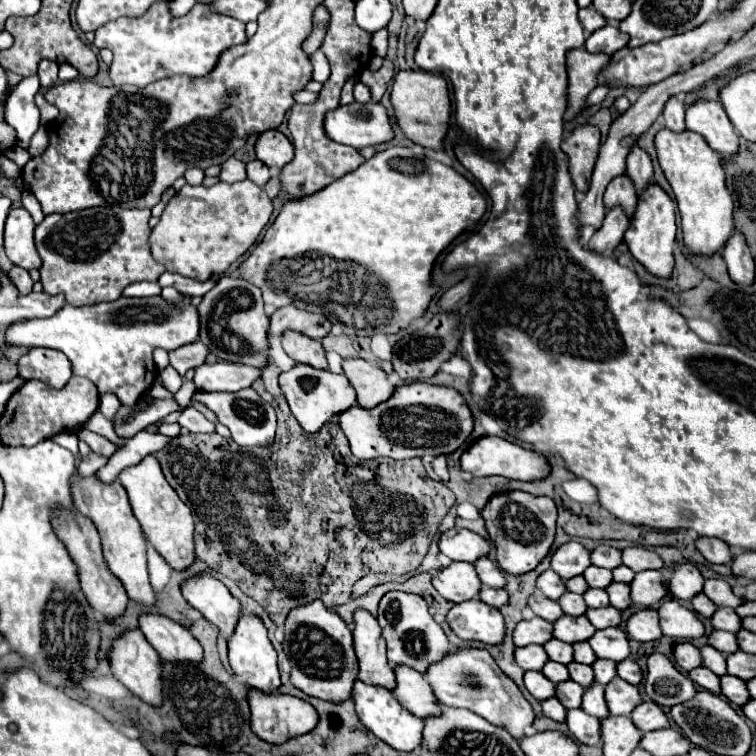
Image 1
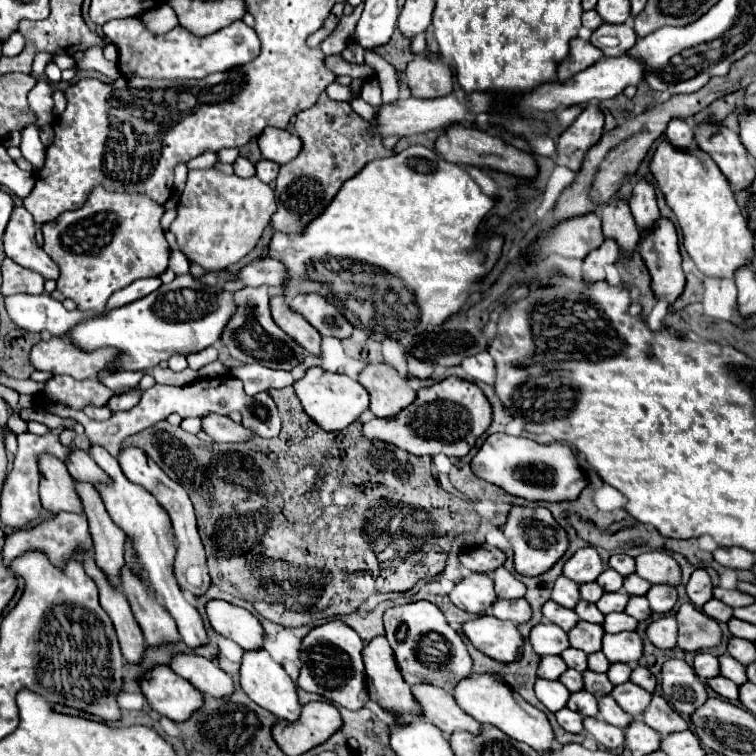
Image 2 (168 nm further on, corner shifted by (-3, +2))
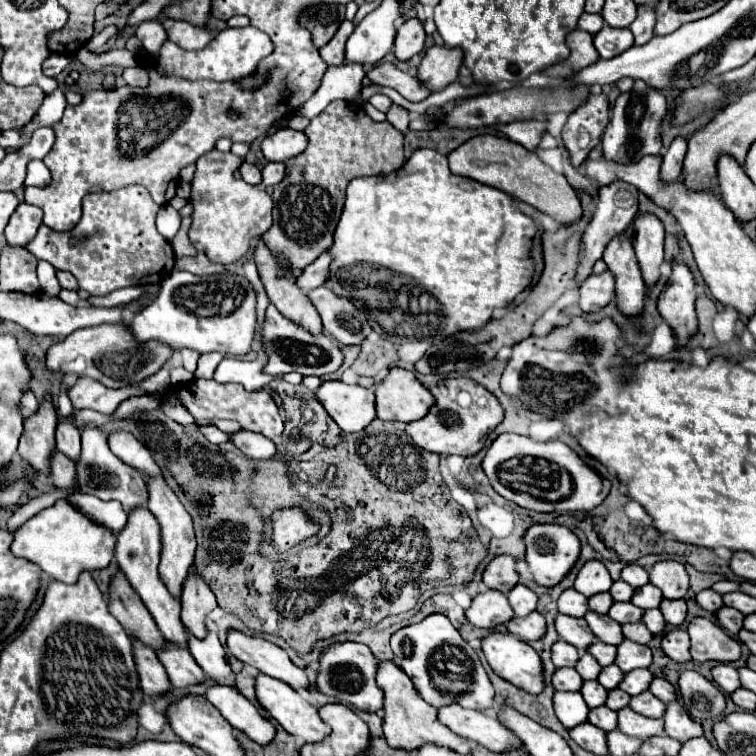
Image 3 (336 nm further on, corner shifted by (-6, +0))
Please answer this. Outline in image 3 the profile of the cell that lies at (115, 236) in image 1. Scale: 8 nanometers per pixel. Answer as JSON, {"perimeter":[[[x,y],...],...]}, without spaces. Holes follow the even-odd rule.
{"perimeter":[[[142,186],[86,194],[82,218],[70,232],[54,232],[42,224],[34,240],[26,244],[26,250],[38,260],[50,262],[56,270],[72,272],[78,278],[80,290],[92,296],[106,296],[124,286],[158,284],[174,270],[172,246],[154,224],[158,208]]]}

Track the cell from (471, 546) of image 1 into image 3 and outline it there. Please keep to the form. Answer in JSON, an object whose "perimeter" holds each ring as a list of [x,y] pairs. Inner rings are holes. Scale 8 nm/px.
{"perimeter":[[[496,556],[488,564],[482,580],[484,580],[484,584],[490,590],[498,590],[502,594],[508,594],[510,588],[514,588],[518,584],[518,572],[516,572],[514,558],[510,558],[510,556]]]}

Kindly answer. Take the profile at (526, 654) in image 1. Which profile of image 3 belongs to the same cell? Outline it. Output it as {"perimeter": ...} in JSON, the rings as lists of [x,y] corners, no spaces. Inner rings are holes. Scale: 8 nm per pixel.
{"perimeter":[[[562,668],[556,670],[552,676],[552,684],[556,690],[566,690],[566,692],[580,692],[584,680],[578,676],[574,668]]]}

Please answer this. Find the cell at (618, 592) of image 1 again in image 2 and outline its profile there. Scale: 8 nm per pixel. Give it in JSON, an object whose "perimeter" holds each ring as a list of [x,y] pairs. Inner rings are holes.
{"perimeter":[[[629,596],[629,602],[625,606],[625,612],[637,620],[645,620],[651,610],[649,610],[649,602],[645,596]]]}

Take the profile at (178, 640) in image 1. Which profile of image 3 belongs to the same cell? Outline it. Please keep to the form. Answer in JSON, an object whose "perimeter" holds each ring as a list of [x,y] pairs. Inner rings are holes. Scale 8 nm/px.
{"perimeter":[[[210,686],[206,700],[212,702],[220,714],[250,740],[266,746],[276,736],[276,726],[268,722],[252,702],[248,702],[240,692],[226,686]]]}

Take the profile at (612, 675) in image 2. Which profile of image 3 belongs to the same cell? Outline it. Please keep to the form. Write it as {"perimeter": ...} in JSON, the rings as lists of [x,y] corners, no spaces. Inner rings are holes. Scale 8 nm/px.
{"perimeter":[[[638,668],[638,670],[628,672],[628,674],[624,676],[620,688],[622,688],[624,692],[628,692],[630,696],[638,696],[638,694],[642,694],[644,690],[648,690],[650,682],[652,682],[652,674],[650,674],[650,670],[646,670],[646,668]]]}

